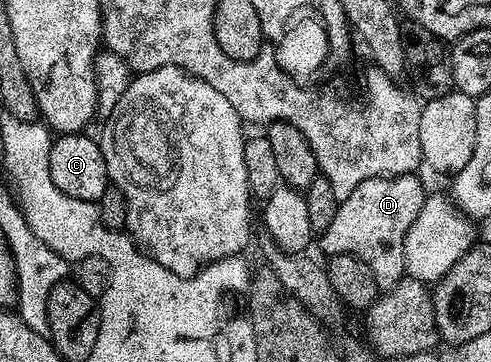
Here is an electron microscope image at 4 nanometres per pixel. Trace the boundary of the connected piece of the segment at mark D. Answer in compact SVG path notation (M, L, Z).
M395 174L391 178L374 178L373 180L361 180L349 196L342 199L336 208L336 215L330 221L329 228L320 233L317 238L317 246L324 250L324 255L348 254L373 272L373 280L379 285L380 291L391 290L405 277L403 268L403 241L417 216L421 212L421 204L425 197L423 182L415 174Z

